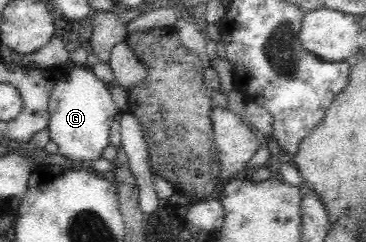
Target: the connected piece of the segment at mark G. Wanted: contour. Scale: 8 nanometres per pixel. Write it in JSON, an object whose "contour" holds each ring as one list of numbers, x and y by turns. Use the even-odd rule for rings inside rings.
{"contour":[[73,65,58,72,59,79,52,90,49,102,50,140,57,144,58,154,75,162,95,162,110,145,109,129,120,111,112,100,112,94,93,75,88,67]]}

